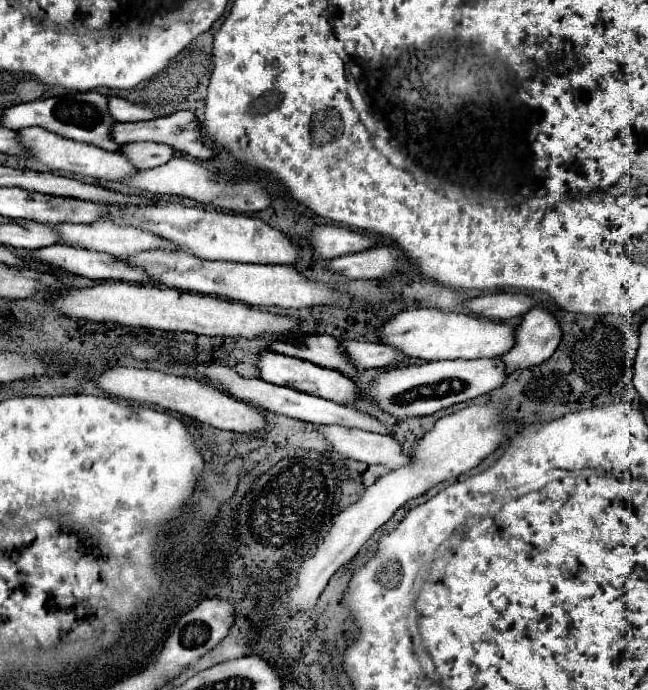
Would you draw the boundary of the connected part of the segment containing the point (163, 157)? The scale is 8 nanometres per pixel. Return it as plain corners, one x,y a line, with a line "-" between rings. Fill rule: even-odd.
127,143
123,145
121,153
139,169
153,169
159,165
165,165
175,151
169,149
169,145
159,145
159,143

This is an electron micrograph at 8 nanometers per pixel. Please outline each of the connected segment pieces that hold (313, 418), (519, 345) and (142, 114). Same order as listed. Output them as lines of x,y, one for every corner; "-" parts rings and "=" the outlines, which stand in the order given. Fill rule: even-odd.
197,363
195,369
205,377
217,379
221,383
221,387
227,389
233,397
247,401
247,403
253,403
257,407
263,407
267,411
287,415
287,417
293,417
293,419
301,419
301,421
307,421
307,423
315,423
315,425
343,425
343,427
351,427
351,429
367,429
367,431
373,431
373,433
393,435
393,431
385,423
381,423
379,419
375,419
367,413
357,411
355,407
337,405
333,401
327,401
327,399
321,399
321,397
315,397
315,395
307,395
307,393
295,391
295,389
289,389
289,387
279,387
279,385
267,383
263,379
243,379
231,367
225,367
225,365
199,365
=
533,307
525,313
521,325
515,331
515,345
503,355
509,373
523,367
533,367
547,361
561,341
561,329
557,319
541,307
=
109,97
109,113
119,123
123,123
123,121
145,121
145,119
155,119
161,115
153,109
147,109
139,103
131,103
131,101
121,99
121,97

